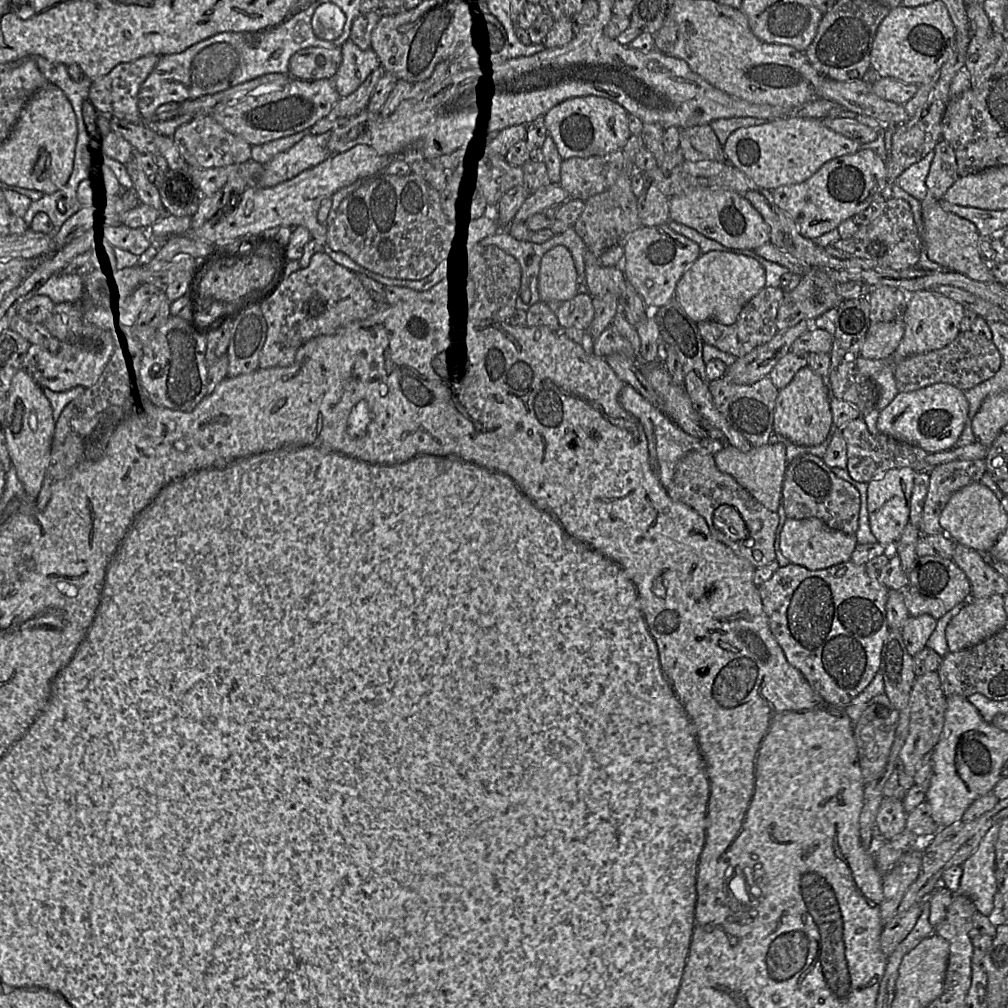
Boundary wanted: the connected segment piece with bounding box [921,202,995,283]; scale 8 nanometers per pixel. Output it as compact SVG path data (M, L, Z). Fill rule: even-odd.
M939 204L924 207L921 213L921 237L923 249L929 260L943 268L963 274L983 283L995 282L991 265L985 262L979 252L979 242L982 239L977 227L958 215L945 211Z

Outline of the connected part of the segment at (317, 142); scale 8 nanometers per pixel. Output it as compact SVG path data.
M330 131L304 136L290 149L277 154L264 165L256 186L273 187L323 162L330 155L327 147L329 139Z

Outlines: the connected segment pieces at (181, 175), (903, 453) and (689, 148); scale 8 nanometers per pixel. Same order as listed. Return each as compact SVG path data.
M137 153L133 159L147 178L157 186L164 211L173 216L192 216L198 208L198 193L188 171L169 169L161 155Z
M859 417L842 427L840 431L847 445L847 466L848 474L856 481L869 483L891 469L909 467L916 473L931 472L938 465L931 465L926 462L928 452L920 447L896 440L884 434L873 434L869 431L867 424Z
M699 125L680 129L679 149L685 161L727 163L723 145L719 142L710 125Z

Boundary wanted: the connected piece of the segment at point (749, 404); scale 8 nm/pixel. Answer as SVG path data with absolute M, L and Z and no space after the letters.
M766 376L754 384L740 385L722 378L710 381L709 390L717 410L735 430L737 430L752 447L762 446L768 443L773 434L773 422L776 399L779 389L772 380Z

